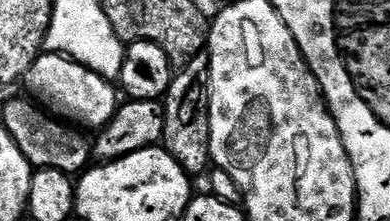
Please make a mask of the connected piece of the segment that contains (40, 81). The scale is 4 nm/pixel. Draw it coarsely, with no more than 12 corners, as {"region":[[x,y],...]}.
{"region":[[40,53],[26,93],[91,132],[117,109],[116,87],[65,54]]}

